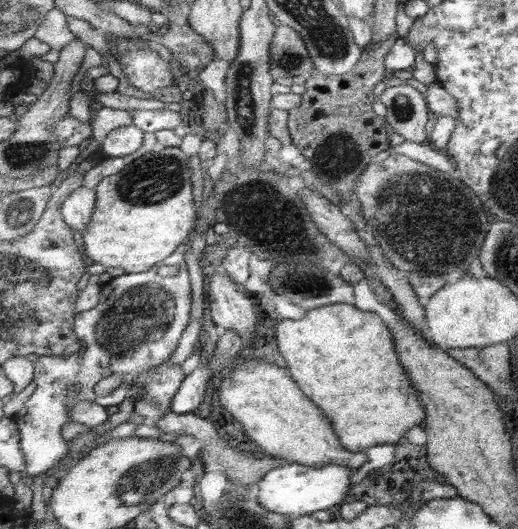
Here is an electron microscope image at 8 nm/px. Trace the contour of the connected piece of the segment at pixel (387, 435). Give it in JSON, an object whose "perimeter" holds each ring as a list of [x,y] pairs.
{"perimeter":[[[336,303],[320,307],[319,309],[314,309],[314,311],[308,311],[304,319],[298,321],[292,319],[280,321],[276,325],[276,340],[279,351],[287,362],[287,369],[291,377],[296,379],[296,383],[300,383],[300,387],[304,387],[304,391],[308,391],[308,397],[328,415],[328,419],[332,419],[332,425],[336,427],[336,435],[340,435],[344,447],[350,451],[362,453],[364,449],[376,445],[386,445],[386,443],[396,445],[404,435],[408,434],[406,433],[408,429],[412,429],[414,425],[424,425],[424,421],[427,421],[427,411],[423,400],[420,399],[420,393],[416,393],[416,389],[412,387],[414,384],[412,384],[408,375],[404,375],[404,369],[402,369],[400,361],[398,361],[400,357],[399,352],[396,351],[396,337],[392,335],[392,331],[388,329],[388,325],[382,321],[382,317],[378,313],[361,311],[359,308],[348,303]]]}

